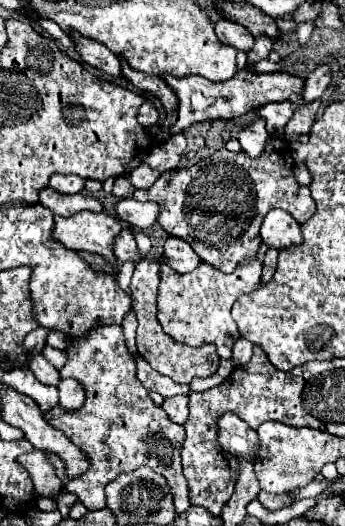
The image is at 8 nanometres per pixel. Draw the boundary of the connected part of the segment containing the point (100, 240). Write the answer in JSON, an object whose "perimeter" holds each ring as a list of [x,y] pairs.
{"perimeter":[[[82,211],[68,219],[54,217],[54,221],[54,239],[58,239],[64,247],[98,253],[110,263],[110,267],[116,267],[114,239],[122,231],[122,225],[116,217],[108,213]]]}

